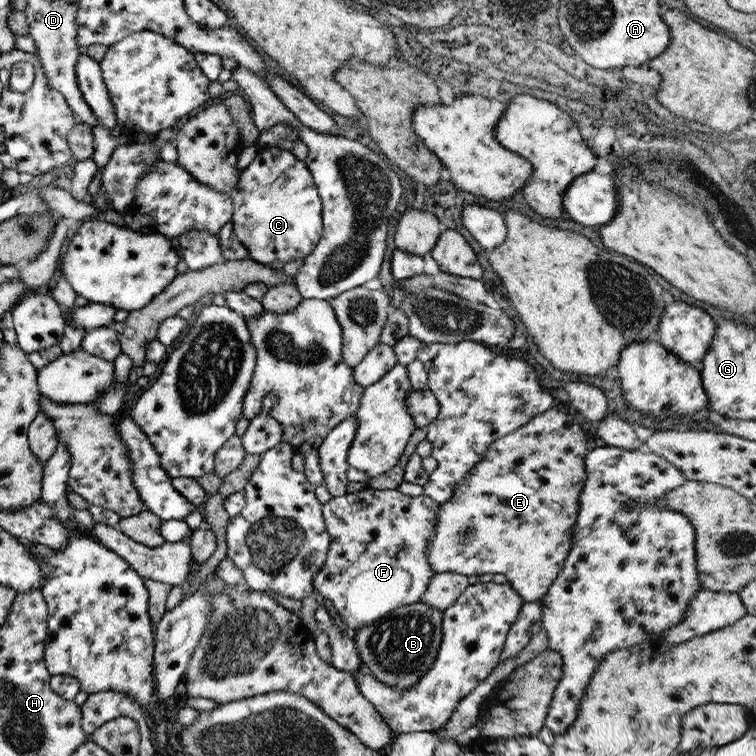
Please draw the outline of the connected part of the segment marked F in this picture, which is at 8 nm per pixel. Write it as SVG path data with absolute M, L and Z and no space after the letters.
M366 487L360 492L331 497L322 504L324 529L330 536L330 543L323 566L315 574L315 592L333 604L337 615L347 624L346 631L353 634L357 628L371 624L375 619L397 610L400 606L420 600L434 572L426 561L426 550L440 506L427 496L403 496L394 490L374 490Z

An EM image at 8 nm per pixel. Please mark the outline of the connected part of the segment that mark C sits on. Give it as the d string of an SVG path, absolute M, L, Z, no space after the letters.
M277 146L258 150L255 158L238 175L237 185L229 195L232 200L232 231L247 251L247 258L269 266L273 261L291 262L311 254L322 233L322 204L309 169L291 151Z

